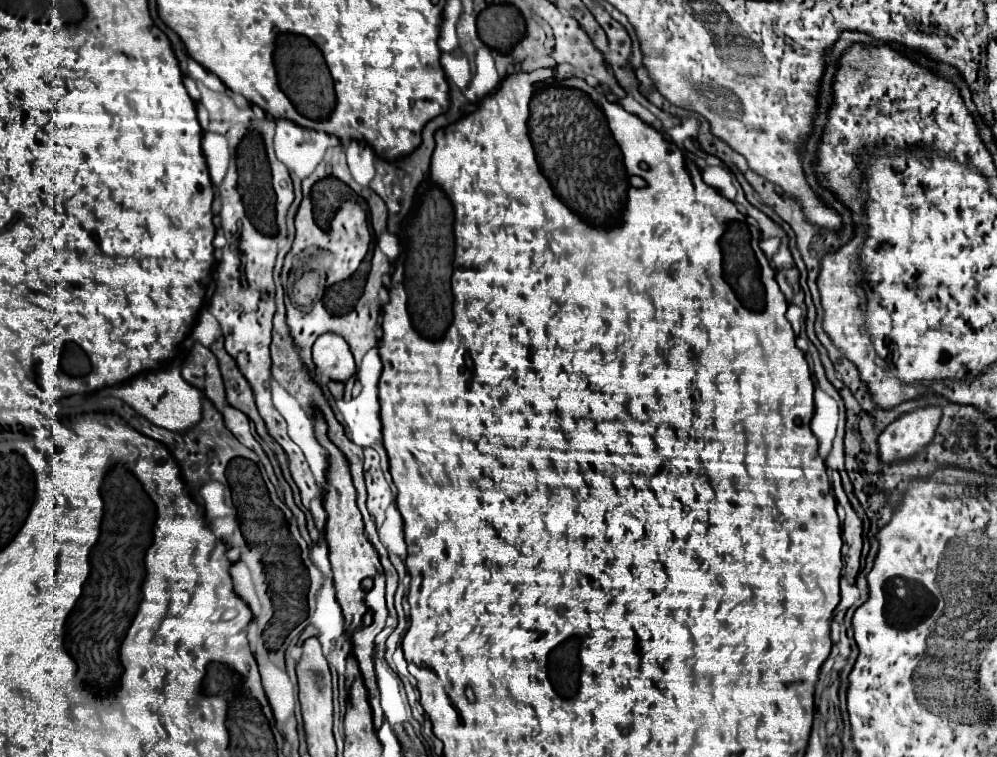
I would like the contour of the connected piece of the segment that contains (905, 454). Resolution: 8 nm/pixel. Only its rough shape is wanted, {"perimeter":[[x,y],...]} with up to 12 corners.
{"perimeter":[[940,406],[898,416],[878,438],[882,462],[906,460],[934,438]]}

